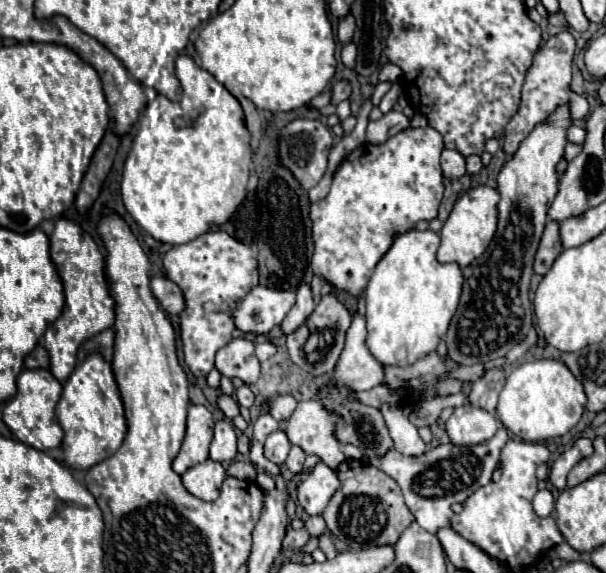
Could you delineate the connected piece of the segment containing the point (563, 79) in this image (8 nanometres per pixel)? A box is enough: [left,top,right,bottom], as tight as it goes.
[502,30,588,156]

